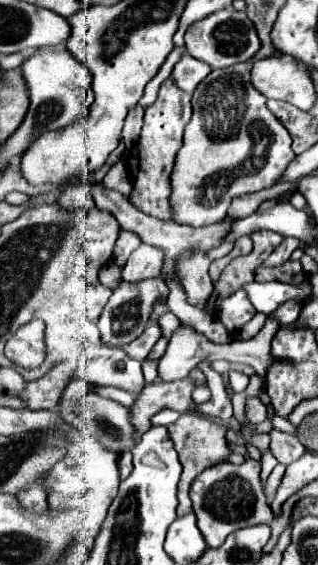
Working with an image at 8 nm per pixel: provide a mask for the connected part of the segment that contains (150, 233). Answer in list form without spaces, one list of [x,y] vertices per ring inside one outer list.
[[[95,182],[93,186],[89,186],[89,192],[93,194],[97,208],[103,208],[103,210],[111,212],[111,214],[115,216],[115,220],[121,224],[123,230],[129,230],[129,232],[137,234],[145,244],[155,246],[155,248],[161,248],[161,250],[165,252],[161,276],[167,278],[167,280],[175,280],[175,282],[179,282],[179,284],[181,284],[179,274],[177,274],[177,260],[179,260],[179,256],[183,256],[183,254],[187,254],[187,252],[195,252],[195,250],[207,254],[211,248],[217,248],[219,244],[223,244],[223,238],[231,232],[233,224],[237,222],[237,218],[225,216],[221,222],[215,222],[215,224],[209,224],[209,226],[203,226],[203,228],[193,228],[193,226],[177,224],[177,222],[173,222],[173,220],[155,220],[153,216],[147,216],[147,214],[139,212],[135,206],[131,206],[125,196],[121,196],[121,194],[115,192],[115,190],[105,188],[103,184],[97,184],[97,182]]]

